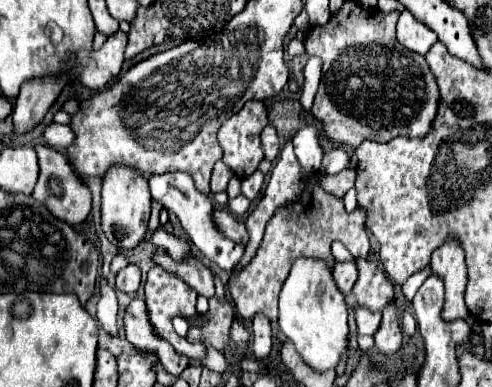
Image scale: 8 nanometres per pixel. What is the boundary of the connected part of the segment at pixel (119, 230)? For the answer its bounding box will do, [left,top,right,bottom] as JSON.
[101,164,151,250]

